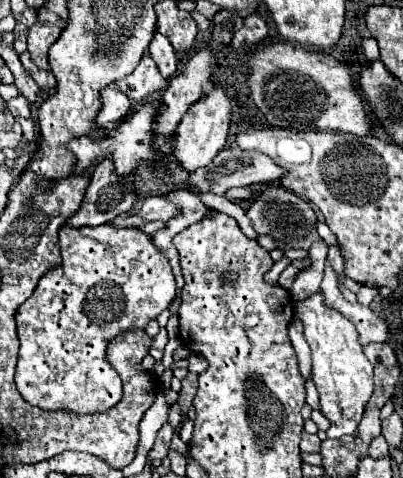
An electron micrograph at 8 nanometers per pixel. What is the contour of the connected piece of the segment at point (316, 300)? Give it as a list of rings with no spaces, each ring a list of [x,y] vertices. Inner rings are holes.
[[[316,292],[294,304],[296,318],[304,322],[304,336],[312,350],[312,382],[320,394],[320,412],[330,420],[328,438],[344,434],[358,436],[358,424],[372,396],[372,364],[362,352],[354,322],[346,320],[338,310],[322,304],[322,294]]]

